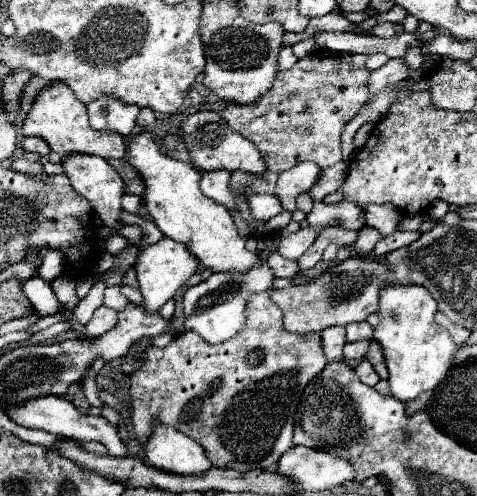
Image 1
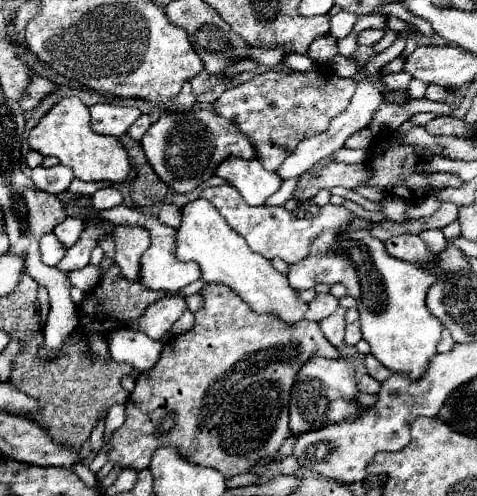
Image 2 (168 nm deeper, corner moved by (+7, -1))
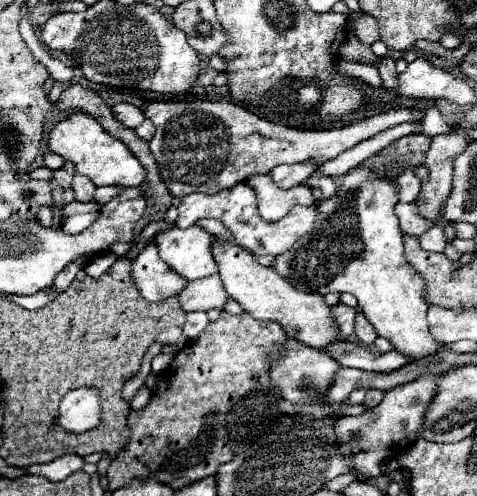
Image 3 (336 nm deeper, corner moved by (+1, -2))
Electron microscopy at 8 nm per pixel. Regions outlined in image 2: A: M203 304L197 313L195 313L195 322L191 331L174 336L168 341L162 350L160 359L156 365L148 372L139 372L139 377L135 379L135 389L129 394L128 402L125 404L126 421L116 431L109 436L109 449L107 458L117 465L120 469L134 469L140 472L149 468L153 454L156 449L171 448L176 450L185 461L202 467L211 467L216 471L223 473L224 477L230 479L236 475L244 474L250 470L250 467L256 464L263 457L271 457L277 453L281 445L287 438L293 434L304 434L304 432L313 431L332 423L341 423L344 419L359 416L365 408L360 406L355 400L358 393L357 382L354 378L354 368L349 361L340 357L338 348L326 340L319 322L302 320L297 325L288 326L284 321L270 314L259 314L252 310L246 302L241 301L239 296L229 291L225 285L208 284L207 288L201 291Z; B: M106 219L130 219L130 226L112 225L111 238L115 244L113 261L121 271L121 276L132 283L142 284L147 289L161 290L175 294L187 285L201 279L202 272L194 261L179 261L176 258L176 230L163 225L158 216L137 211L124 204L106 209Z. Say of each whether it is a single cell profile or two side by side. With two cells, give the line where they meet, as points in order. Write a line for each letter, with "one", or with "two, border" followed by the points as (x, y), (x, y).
A: two, border (340, 358), (312, 356), (298, 369), (290, 389), (288, 403), (288, 425), (291, 432)
B: two, border (130, 226), (140, 226), (147, 232), (150, 238), (149, 244), (140, 257), (140, 281)

